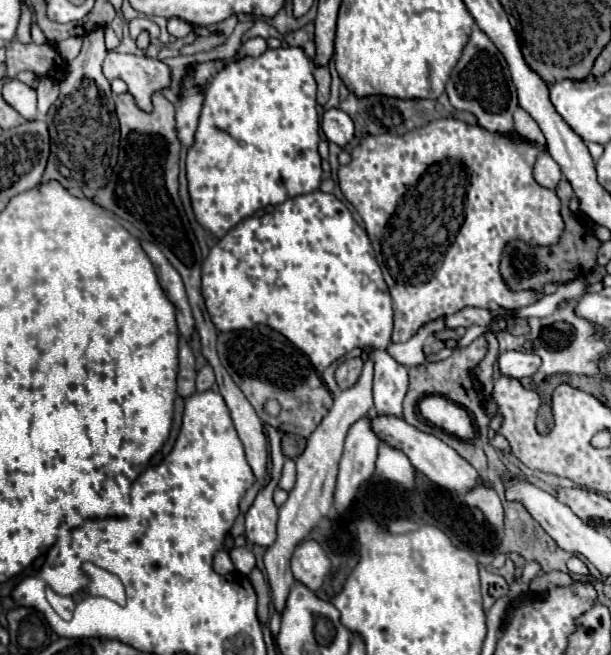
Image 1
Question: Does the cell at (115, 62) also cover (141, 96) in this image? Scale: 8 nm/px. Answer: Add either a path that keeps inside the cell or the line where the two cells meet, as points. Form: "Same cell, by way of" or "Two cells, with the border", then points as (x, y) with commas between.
Same cell, by way of (139, 72)

